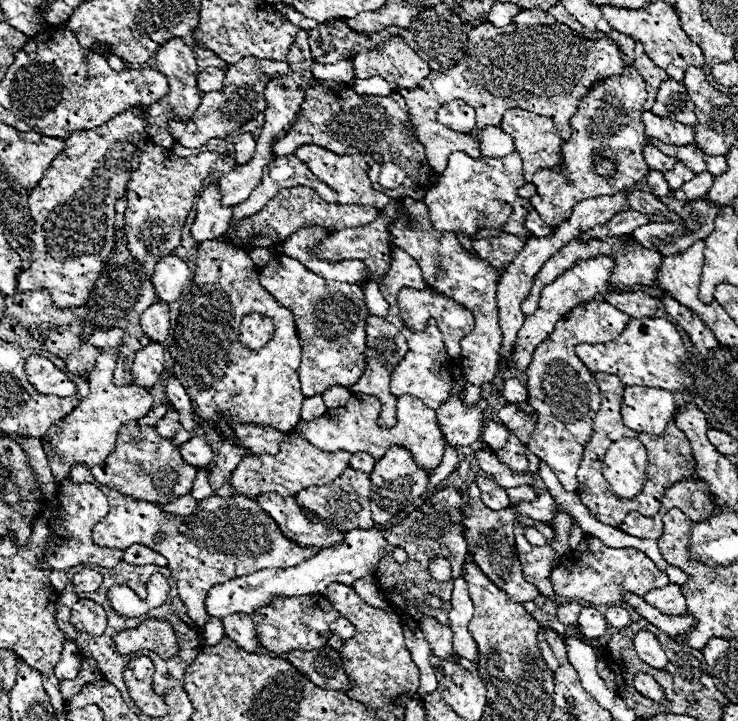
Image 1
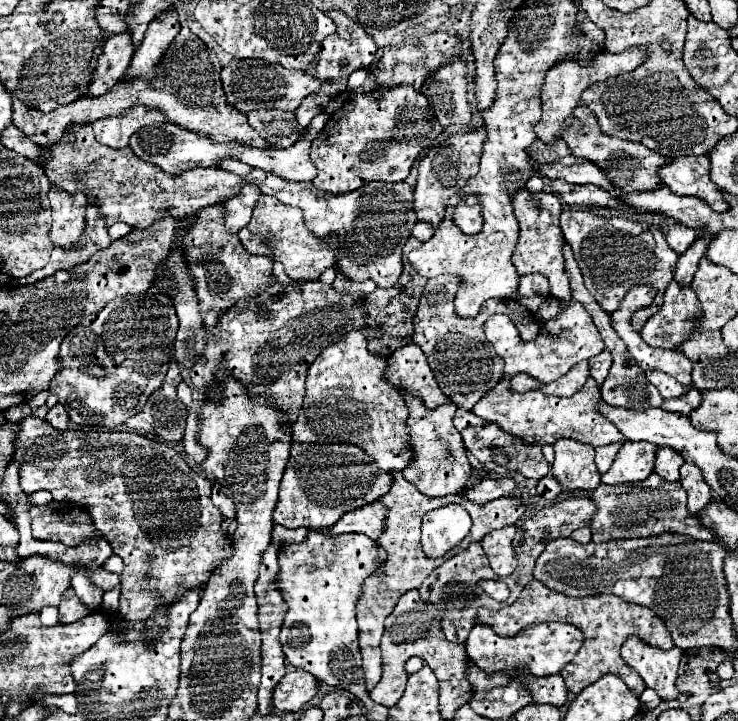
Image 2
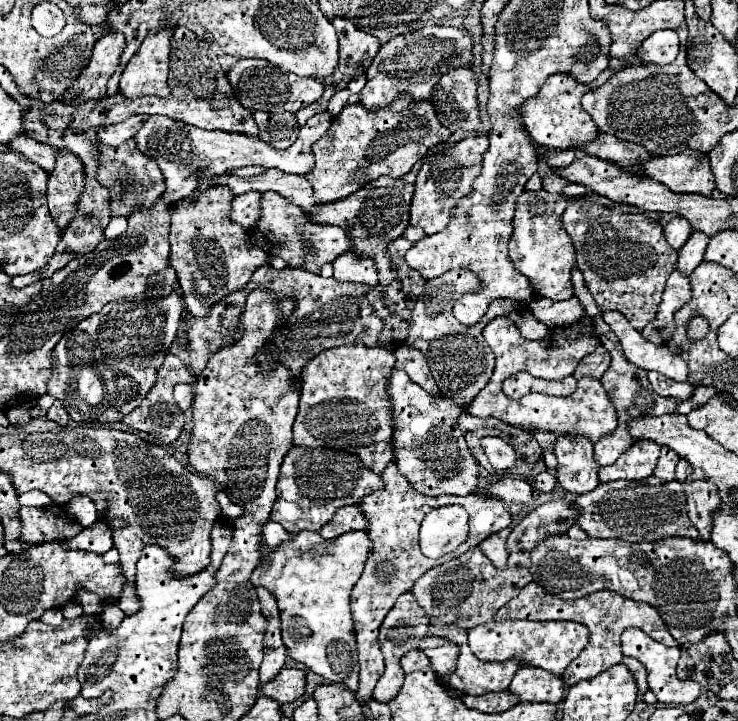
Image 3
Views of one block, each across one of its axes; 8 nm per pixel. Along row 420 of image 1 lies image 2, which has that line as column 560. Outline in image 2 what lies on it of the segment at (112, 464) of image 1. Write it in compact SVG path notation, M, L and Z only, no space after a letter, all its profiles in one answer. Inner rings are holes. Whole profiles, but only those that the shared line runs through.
M580 102L574 108L574 114L578 114L578 118L573 117L571 122L566 122L564 128L560 130L560 136L566 142L566 146L570 148L572 156L578 156L578 158L584 158L584 160L596 164L606 174L606 178L624 194L650 192L650 190L658 190L658 186L662 186L658 170L660 170L660 166L668 164L668 160L664 156L660 156L654 150L648 150L646 146L642 146L638 142L628 142L622 138L612 138L612 136L602 134L600 126L598 126L598 118L584 102Z

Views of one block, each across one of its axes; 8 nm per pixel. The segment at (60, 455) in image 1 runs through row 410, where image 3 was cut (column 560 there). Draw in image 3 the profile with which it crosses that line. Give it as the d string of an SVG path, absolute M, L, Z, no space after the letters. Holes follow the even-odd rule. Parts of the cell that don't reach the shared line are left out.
M610 58L606 72L602 72L602 76L598 76L594 80L594 84L580 84L568 72L558 72L558 74L552 74L550 78L546 78L546 82L542 84L538 96L526 100L526 104L522 106L526 130L530 132L532 140L540 146L550 146L550 148L560 148L560 150L568 150L568 148L574 148L576 144L584 144L584 142L594 140L598 136L598 126L590 118L590 114L584 112L584 108L580 106L580 98L592 86L598 86L598 84L606 82L610 76L613 76L624 66L626 64L622 60Z

